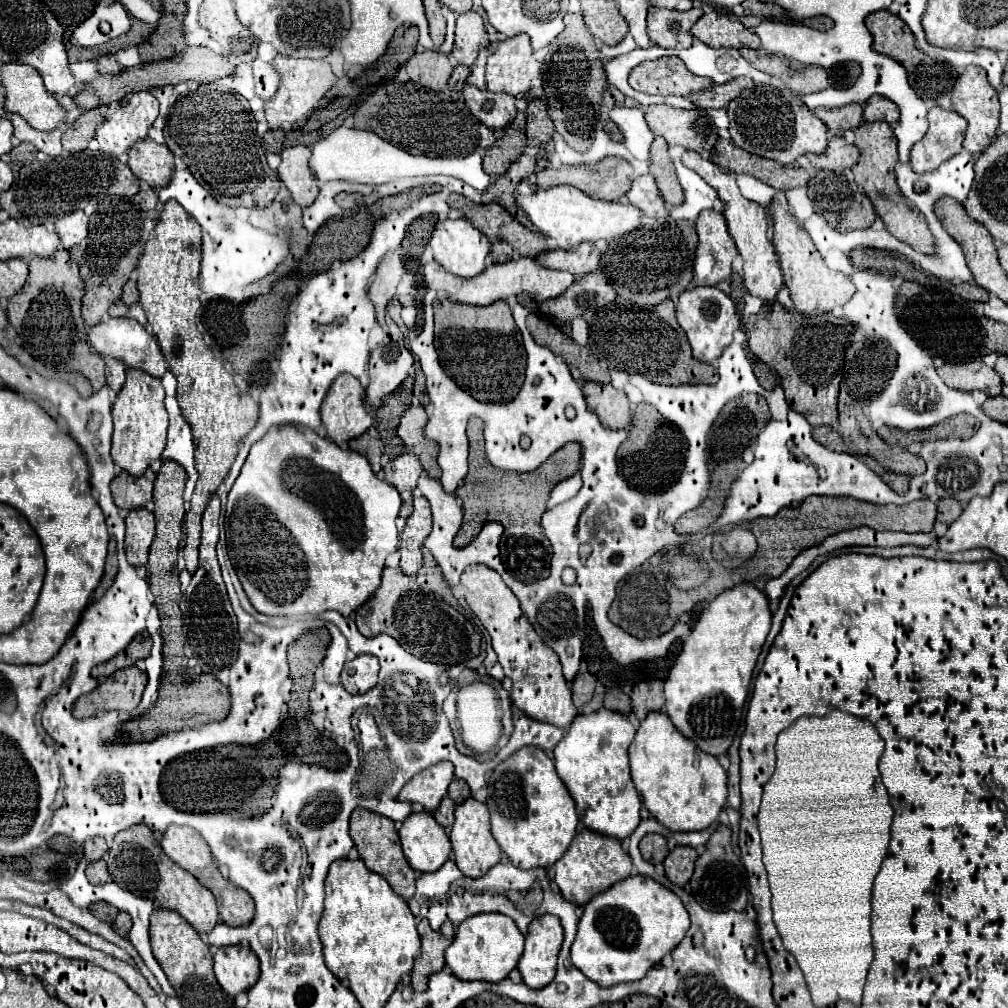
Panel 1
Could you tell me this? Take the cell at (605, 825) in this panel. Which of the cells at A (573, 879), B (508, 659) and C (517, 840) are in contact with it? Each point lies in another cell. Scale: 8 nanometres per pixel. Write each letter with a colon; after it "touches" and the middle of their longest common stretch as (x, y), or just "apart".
A: touches (602, 833)
B: touches (572, 721)
C: touches (569, 793)

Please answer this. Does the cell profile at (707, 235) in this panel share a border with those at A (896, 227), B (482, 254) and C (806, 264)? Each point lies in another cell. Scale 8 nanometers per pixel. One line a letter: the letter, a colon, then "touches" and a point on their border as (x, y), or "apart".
A: apart
B: apart
C: apart

